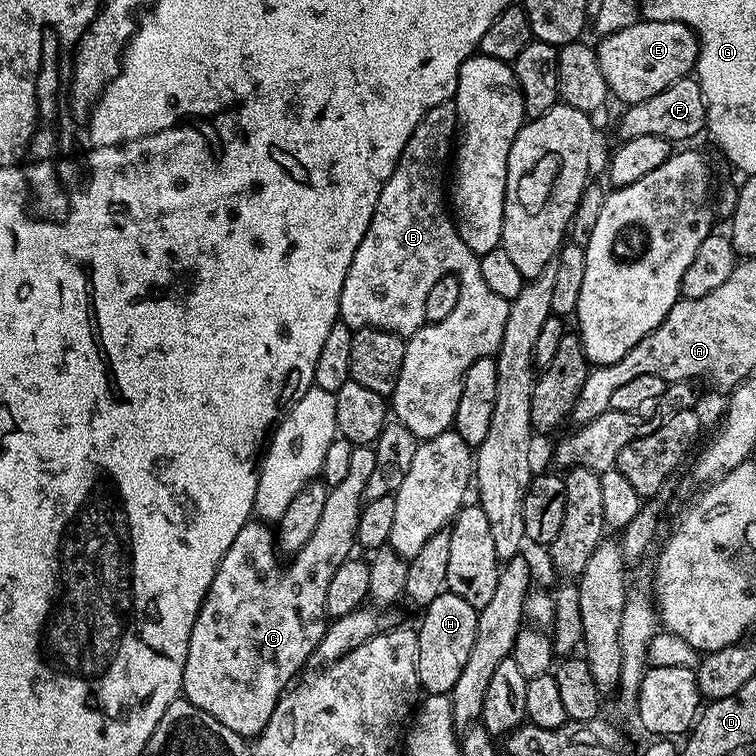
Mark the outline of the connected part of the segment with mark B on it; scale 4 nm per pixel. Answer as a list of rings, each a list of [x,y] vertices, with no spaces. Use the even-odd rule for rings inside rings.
[[[452,100],[434,106],[418,122],[394,174],[382,186],[370,226],[358,250],[354,250],[350,270],[346,270],[340,295],[339,319],[349,328],[380,328],[407,338],[398,386],[390,397],[390,412],[417,441],[434,438],[455,425],[466,370],[478,358],[495,357],[502,346],[508,317],[509,301],[486,286],[480,257],[456,233],[446,203],[444,167],[449,167],[457,136]],[[450,275],[460,279],[458,306],[442,322],[426,323],[426,294],[438,278]]]

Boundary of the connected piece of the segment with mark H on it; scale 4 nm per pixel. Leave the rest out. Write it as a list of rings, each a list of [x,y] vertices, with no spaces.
[[[444,591],[434,602],[423,609],[424,616],[418,623],[418,654],[416,669],[421,689],[425,693],[442,695],[451,693],[454,682],[462,674],[462,666],[466,666],[466,658],[470,658],[470,650],[474,646],[474,630],[478,609],[470,606],[470,602],[462,602],[462,598],[453,592]]]

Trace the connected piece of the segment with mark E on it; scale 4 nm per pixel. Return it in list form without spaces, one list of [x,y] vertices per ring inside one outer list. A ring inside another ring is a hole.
[[[643,18],[626,26],[626,30],[603,37],[599,43],[595,45],[598,66],[602,66],[609,93],[615,99],[617,96],[624,106],[646,102],[646,98],[662,94],[666,86],[685,79],[695,69],[700,53],[700,40],[690,26]]]

